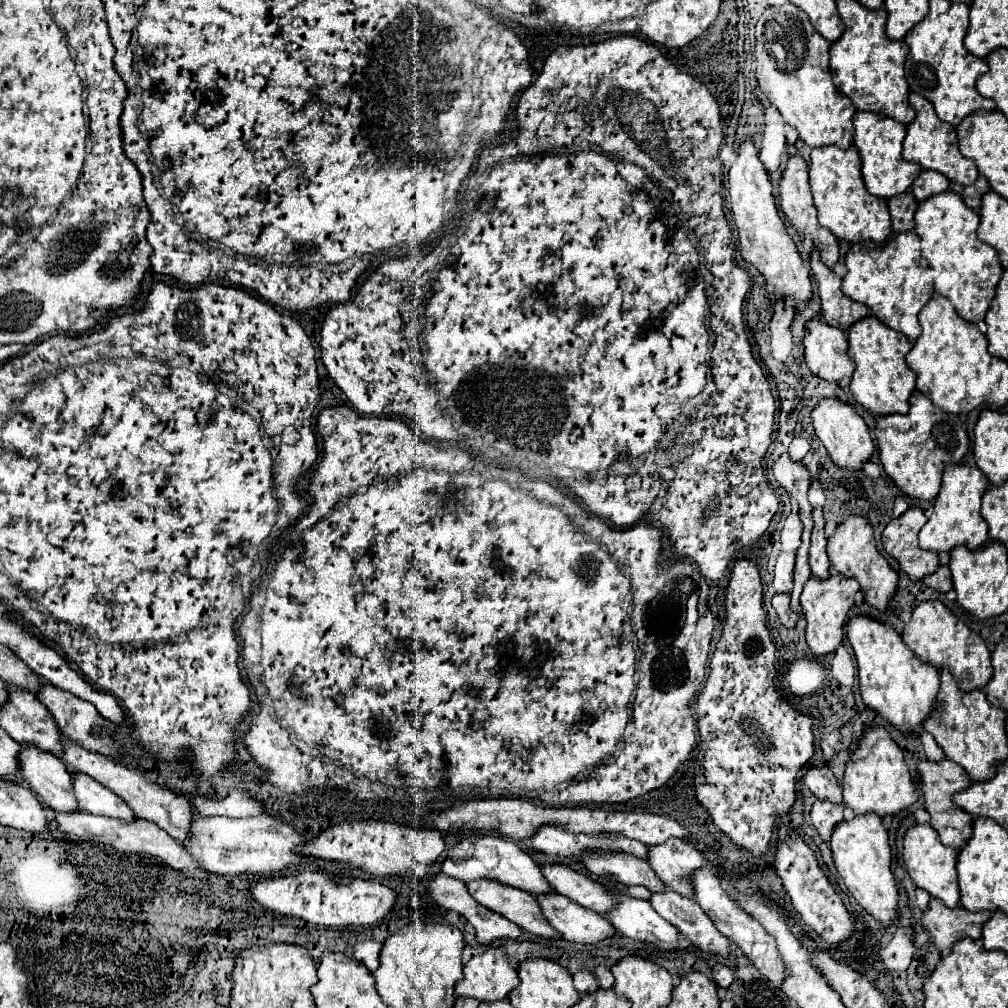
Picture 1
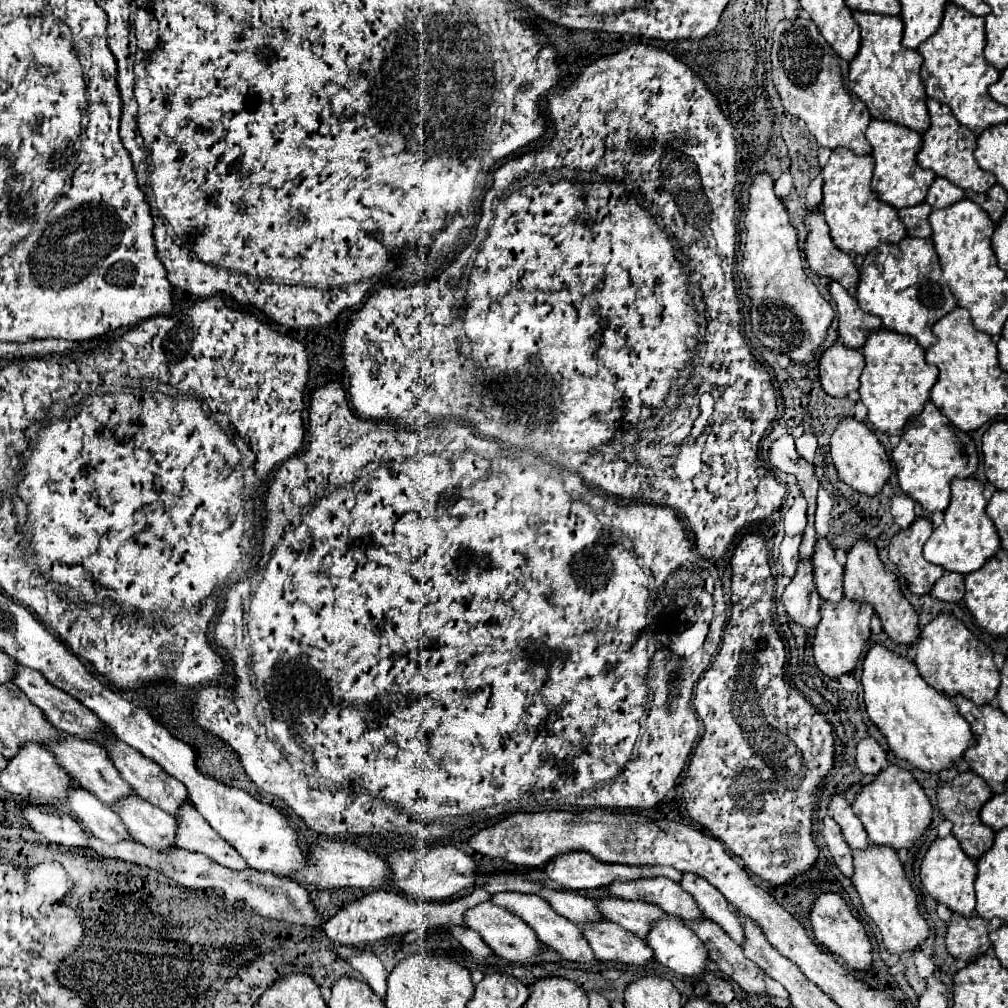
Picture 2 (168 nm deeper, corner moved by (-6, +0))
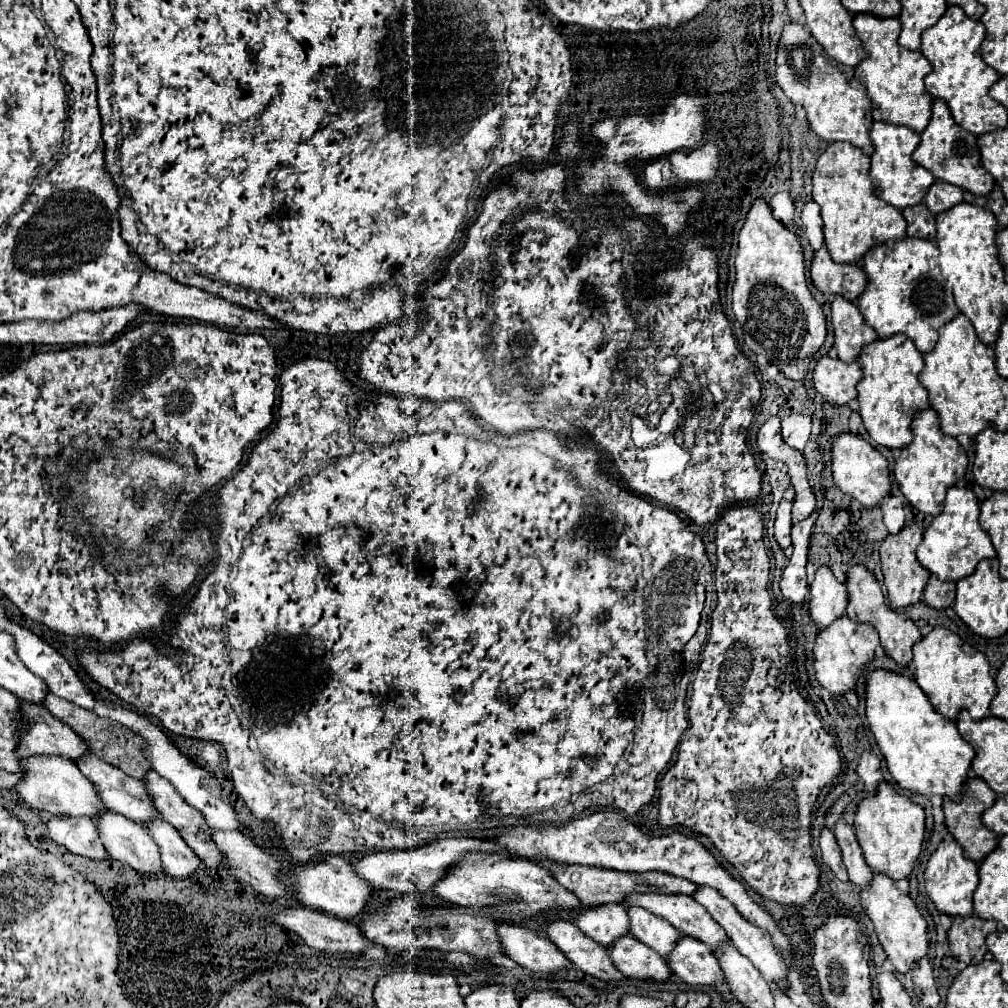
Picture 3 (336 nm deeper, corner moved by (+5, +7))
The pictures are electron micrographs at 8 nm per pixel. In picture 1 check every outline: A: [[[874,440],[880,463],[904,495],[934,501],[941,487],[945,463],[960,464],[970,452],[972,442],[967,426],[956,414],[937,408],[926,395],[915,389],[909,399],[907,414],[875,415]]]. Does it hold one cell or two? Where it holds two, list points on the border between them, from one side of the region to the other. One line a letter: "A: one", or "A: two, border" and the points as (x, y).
A: one

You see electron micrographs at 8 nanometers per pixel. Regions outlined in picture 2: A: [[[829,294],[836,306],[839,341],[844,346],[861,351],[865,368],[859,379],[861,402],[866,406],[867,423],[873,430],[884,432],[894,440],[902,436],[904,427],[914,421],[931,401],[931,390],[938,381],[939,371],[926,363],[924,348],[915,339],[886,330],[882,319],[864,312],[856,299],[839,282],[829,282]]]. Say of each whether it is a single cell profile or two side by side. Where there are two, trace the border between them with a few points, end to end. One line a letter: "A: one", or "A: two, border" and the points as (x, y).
A: two, border (882, 327), (874, 330), (868, 336), (861, 350)

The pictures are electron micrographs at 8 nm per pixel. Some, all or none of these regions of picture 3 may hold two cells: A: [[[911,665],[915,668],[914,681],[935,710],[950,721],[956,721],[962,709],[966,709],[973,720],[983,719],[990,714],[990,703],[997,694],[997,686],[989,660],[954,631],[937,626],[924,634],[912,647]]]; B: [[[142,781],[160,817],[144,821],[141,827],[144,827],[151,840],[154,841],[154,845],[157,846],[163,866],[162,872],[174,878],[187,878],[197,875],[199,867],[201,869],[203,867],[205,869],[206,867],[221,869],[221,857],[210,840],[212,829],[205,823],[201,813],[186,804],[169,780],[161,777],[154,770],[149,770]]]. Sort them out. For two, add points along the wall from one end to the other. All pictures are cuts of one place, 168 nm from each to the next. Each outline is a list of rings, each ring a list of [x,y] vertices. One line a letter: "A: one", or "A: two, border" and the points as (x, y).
A: one
B: two, border (160, 817), (176, 830), (200, 859), (203, 866)

